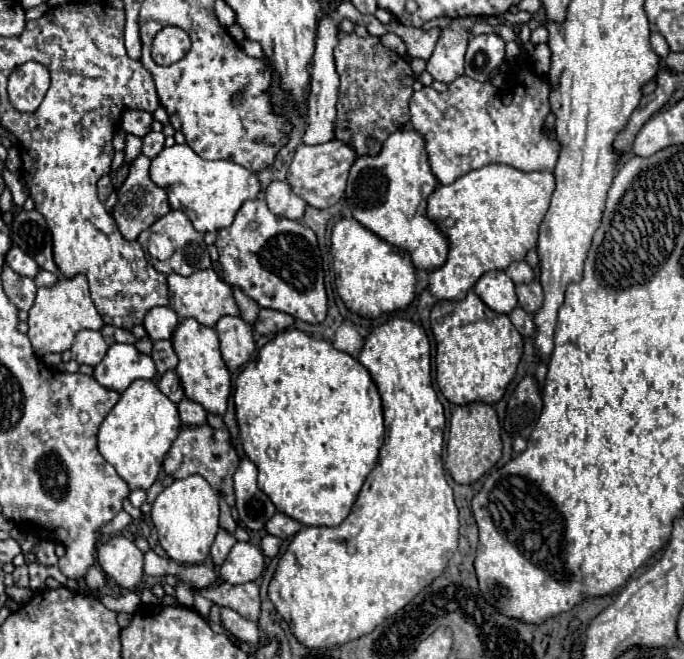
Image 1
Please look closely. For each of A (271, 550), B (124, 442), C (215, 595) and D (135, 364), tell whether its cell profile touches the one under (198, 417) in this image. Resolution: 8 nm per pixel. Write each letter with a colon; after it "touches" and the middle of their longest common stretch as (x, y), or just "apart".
A: apart
B: touches (178, 415)
C: apart
D: apart

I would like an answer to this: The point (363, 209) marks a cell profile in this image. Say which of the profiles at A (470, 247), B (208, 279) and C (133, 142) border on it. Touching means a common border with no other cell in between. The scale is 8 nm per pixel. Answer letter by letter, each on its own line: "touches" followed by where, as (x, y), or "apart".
A: touches (438, 230)
B: apart
C: apart

